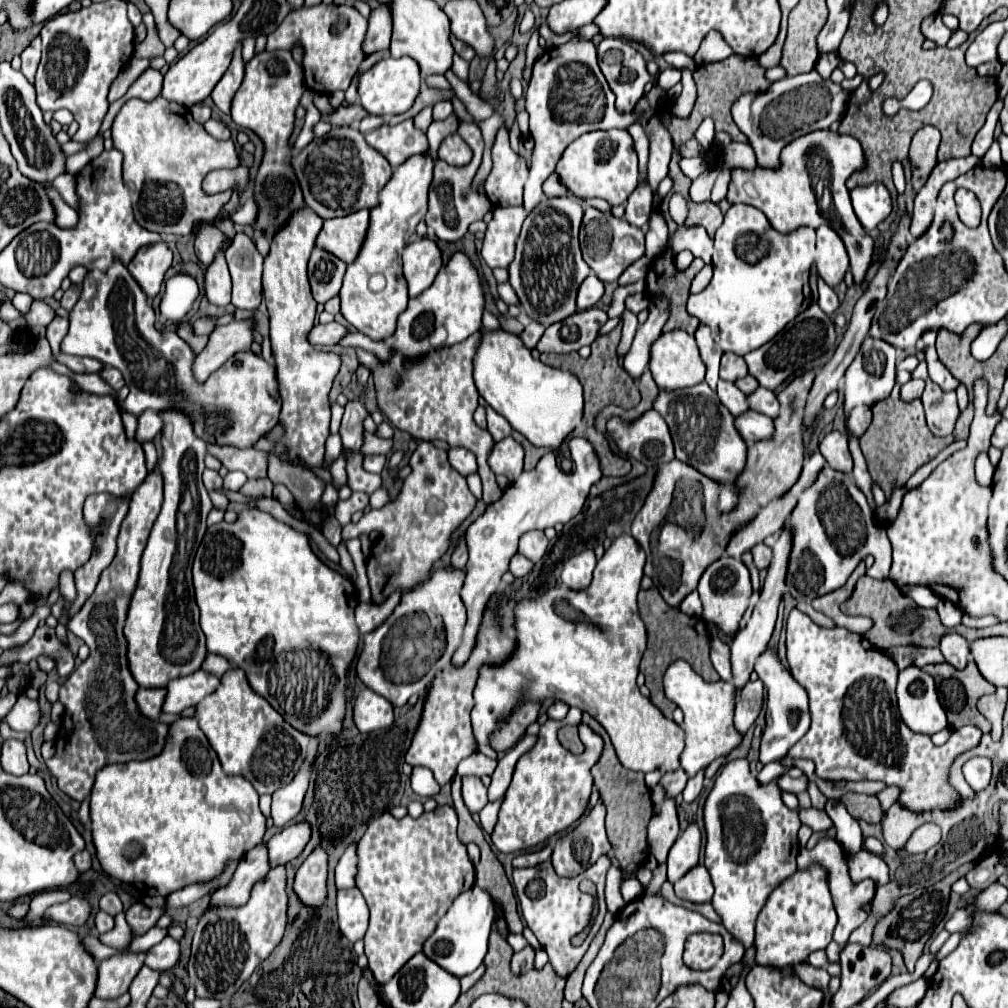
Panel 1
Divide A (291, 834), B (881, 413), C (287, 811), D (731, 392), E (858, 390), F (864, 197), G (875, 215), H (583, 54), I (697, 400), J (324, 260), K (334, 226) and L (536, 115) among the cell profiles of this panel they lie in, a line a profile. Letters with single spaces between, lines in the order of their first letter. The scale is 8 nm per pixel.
A
B
C
D
E
F G
H L
I
J
K

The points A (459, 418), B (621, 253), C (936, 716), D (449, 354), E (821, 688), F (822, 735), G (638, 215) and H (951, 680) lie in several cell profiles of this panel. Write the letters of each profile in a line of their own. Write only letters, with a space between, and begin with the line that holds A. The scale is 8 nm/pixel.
A D
B
C
E F
G
H

